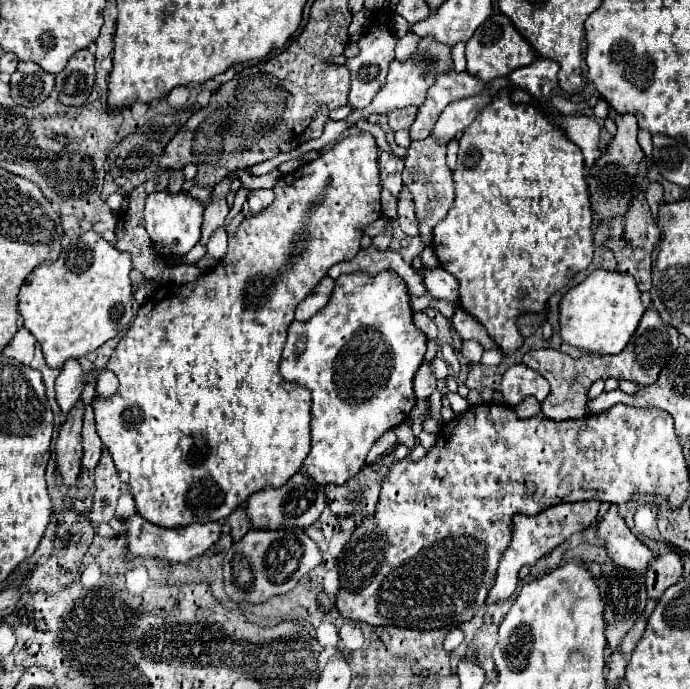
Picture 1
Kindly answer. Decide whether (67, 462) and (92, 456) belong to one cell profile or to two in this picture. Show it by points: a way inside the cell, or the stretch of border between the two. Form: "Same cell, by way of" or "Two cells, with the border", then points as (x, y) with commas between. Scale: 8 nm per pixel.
Two cells, with the border (83, 469), (82, 429), (84, 413), (87, 406)

